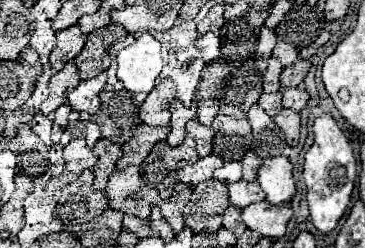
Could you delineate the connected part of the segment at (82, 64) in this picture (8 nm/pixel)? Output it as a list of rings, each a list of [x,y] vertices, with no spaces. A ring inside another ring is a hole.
[[[108,24],[106,28],[94,30],[86,36],[86,44],[82,52],[74,58],[74,64],[78,64],[78,76],[80,80],[88,80],[98,76],[100,72],[108,70],[110,66],[110,48],[124,40],[128,32],[118,24]]]

